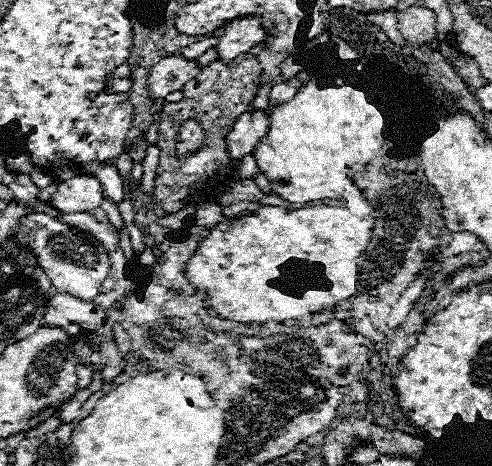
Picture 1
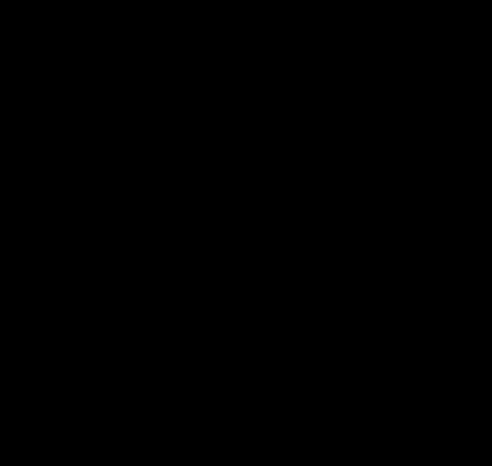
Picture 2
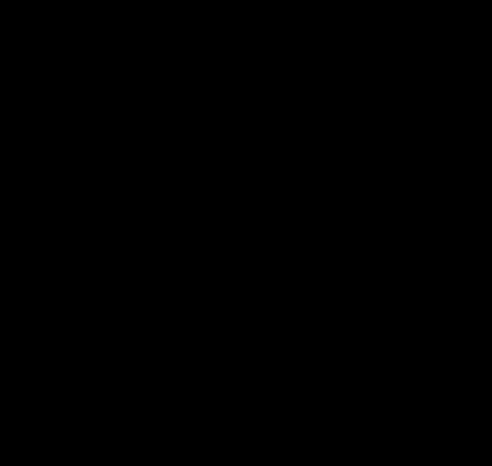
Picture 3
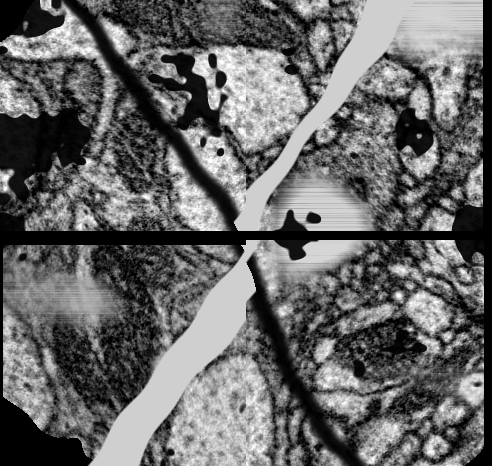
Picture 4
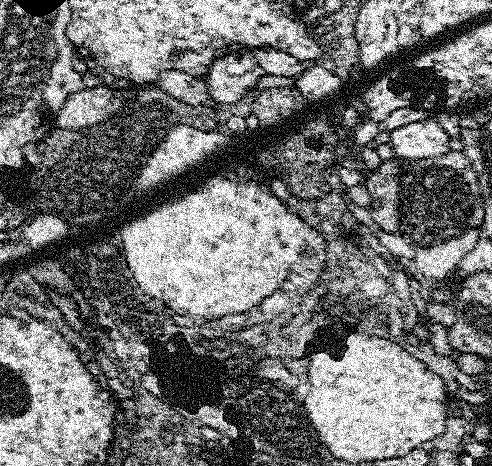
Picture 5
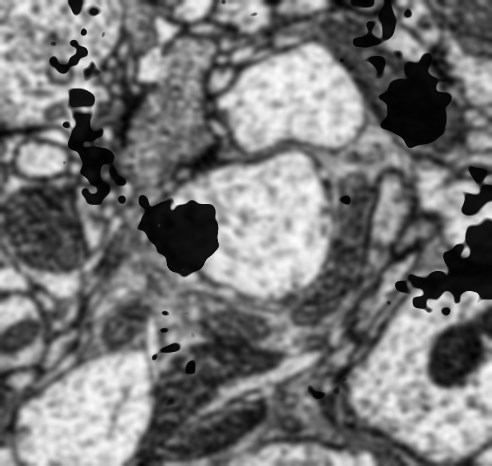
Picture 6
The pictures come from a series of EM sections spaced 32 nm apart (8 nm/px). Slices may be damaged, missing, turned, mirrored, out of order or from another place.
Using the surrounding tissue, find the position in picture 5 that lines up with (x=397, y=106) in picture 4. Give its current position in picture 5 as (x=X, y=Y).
(x=272, y=83)

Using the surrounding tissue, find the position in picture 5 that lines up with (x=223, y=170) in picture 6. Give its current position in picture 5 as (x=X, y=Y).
(x=242, y=184)

